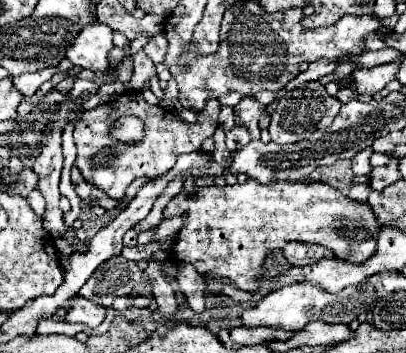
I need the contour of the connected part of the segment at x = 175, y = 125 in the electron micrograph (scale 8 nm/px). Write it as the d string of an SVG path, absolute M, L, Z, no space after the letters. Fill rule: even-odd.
M139 92L131 94L121 94L113 102L99 104L97 108L85 112L85 116L77 122L75 126L75 144L77 144L77 160L75 164L79 166L83 178L89 184L99 186L103 192L107 192L111 198L123 198L125 188L139 176L161 176L175 164L177 156L183 152L197 152L201 150L201 144L205 138L213 136L215 128L219 126L217 116L219 116L219 102L215 98L207 100L205 108L199 112L197 122L189 124L185 120L179 120L173 116L173 112L161 108L161 106L151 106L145 102L145 98ZM121 116L137 116L145 124L145 136L137 144L123 144L115 140L109 130L111 126L121 118Z

